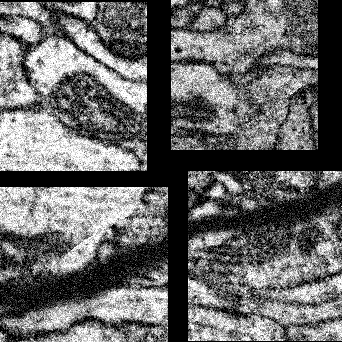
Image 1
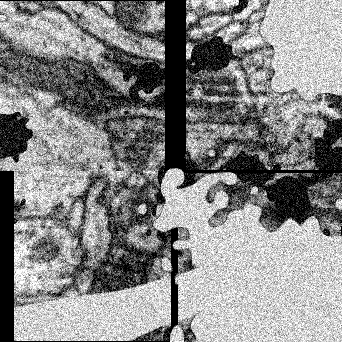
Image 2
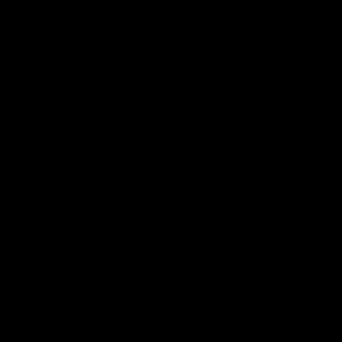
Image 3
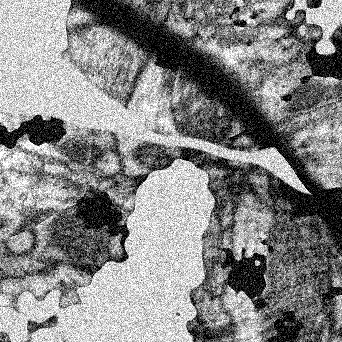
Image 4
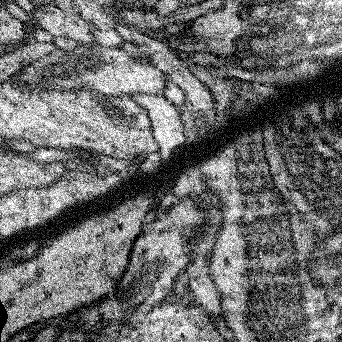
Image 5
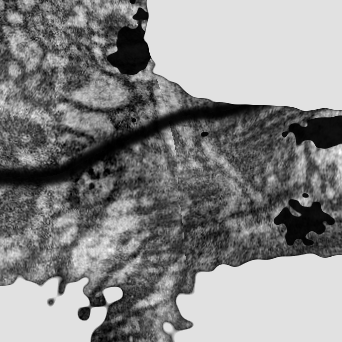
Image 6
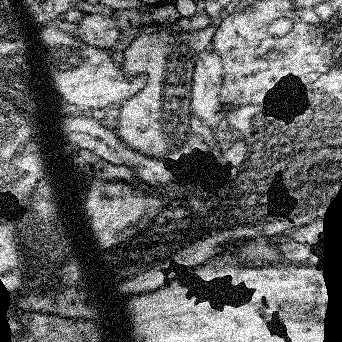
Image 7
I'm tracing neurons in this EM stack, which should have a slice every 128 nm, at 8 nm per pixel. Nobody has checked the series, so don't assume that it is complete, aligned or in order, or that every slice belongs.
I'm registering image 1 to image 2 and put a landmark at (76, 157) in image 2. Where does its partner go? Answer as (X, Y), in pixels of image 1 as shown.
(85, 191)

